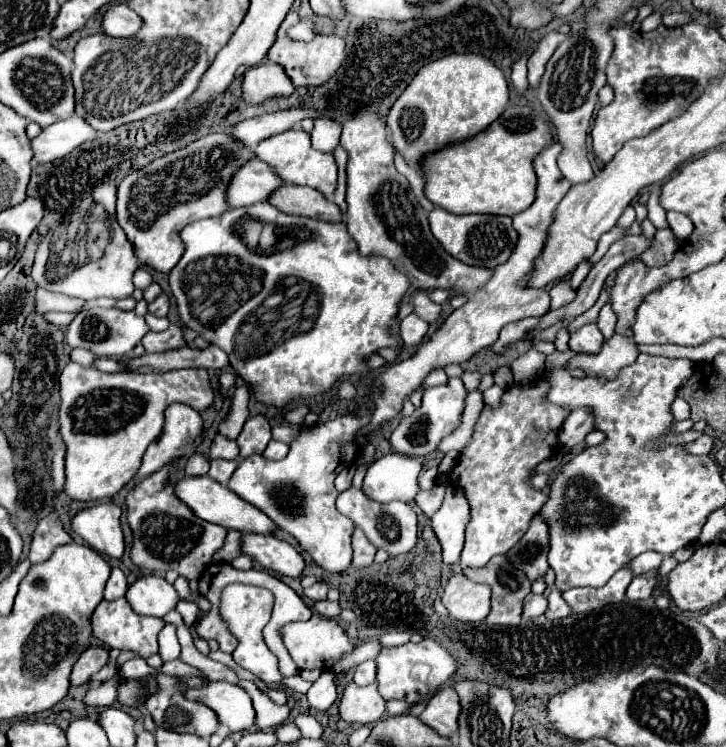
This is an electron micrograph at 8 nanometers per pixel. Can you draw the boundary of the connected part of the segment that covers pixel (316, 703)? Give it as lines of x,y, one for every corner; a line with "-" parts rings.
324,671
318,681
310,687
310,691
306,693
308,703
312,709
316,711
328,711
332,707
332,703
338,699
338,691
336,691
336,683
334,683
334,673
332,671

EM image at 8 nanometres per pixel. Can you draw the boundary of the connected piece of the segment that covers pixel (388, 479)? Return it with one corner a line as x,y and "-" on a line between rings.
388,453
376,459
364,477
362,491
380,503
398,499
412,505
414,497
420,493
418,477
422,471
422,461
416,457
406,457
398,453

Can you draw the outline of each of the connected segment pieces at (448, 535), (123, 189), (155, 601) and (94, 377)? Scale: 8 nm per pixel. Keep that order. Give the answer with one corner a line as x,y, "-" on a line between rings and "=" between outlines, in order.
448,483
442,507
430,517
430,525
442,543
444,563
452,565
460,561
464,549
464,529
470,521
470,505
464,497
464,489
=
214,133
130,173
118,185
116,217
128,241
134,245
140,265
170,273
184,253
184,245
178,237
180,229
192,221
226,211
226,187
230,177
250,159
254,159
252,149
242,147
228,137
228,133
=
162,575
140,577
134,585
128,587
126,599
138,615
162,613
152,617
164,617
166,613
174,611
176,603
180,601
174,585
170,585
=
68,363
60,375
60,395
62,405
58,413
60,437
66,443
66,493
78,501
96,501
116,495
140,469
140,461
148,445
160,437
164,427
164,409
176,401
204,411
212,407
218,391
210,383
206,369
180,369
160,375
142,373
102,373
92,367
82,367
78,363

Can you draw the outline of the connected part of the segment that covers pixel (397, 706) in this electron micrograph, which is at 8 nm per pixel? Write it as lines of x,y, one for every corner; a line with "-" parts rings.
388,701
388,705
386,705
386,713
390,715
390,717
394,717
394,715
402,715
402,713
408,713
410,711
410,703
406,703
406,701

